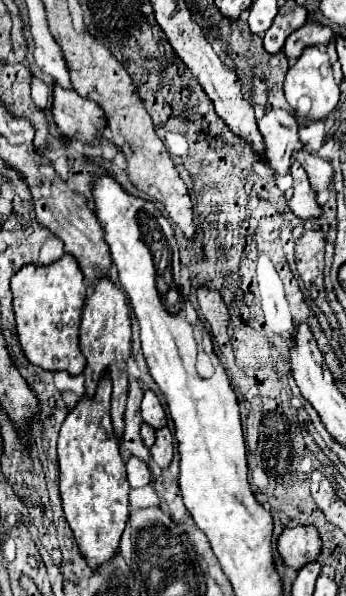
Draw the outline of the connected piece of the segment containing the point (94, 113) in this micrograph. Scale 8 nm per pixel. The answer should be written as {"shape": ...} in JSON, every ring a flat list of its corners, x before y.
{"shape":[[57,84,53,86,51,116,63,136,91,144,97,142,97,130,105,124,105,114,95,102,81,98,75,90,63,90]]}

